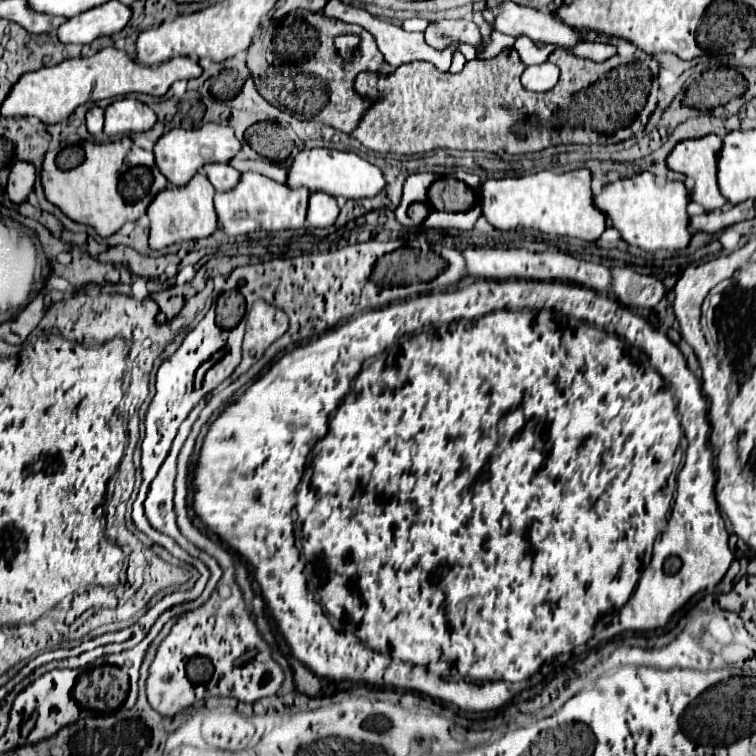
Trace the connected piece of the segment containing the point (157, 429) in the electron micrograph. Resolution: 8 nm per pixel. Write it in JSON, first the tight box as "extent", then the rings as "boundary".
{"extent":[142,326,242,468],"boundary":[[[196,326],[194,330],[190,330],[190,334],[184,338],[184,342],[180,344],[180,348],[170,356],[166,358],[160,368],[158,368],[158,376],[156,376],[156,394],[148,406],[148,412],[146,412],[146,436],[144,436],[144,442],[142,442],[142,464],[144,468],[156,468],[156,464],[162,464],[168,450],[170,450],[170,444],[178,432],[178,426],[182,424],[182,420],[190,414],[190,410],[196,406],[196,402],[206,394],[206,388],[200,388],[196,390],[194,388],[194,376],[196,376],[196,370],[220,348],[224,348],[228,342],[230,342],[230,348],[234,346],[236,354],[240,354],[238,350],[238,342],[242,334],[234,334],[232,330],[228,334],[220,334],[224,336],[224,342],[222,338],[218,338],[218,332],[208,332],[208,330],[218,330],[218,328],[206,328],[206,326]]]}

